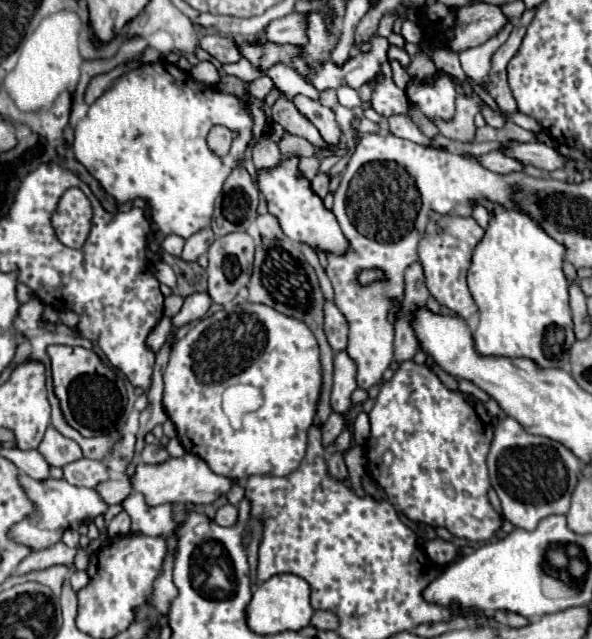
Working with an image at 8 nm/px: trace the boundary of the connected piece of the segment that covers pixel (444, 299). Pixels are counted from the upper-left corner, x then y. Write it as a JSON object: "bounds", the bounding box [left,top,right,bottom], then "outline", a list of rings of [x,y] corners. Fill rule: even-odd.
{"bounds":[418,214,484,320],"outline":[[[430,214],[430,224],[424,240],[418,246],[420,262],[424,266],[424,276],[430,294],[438,300],[440,306],[446,306],[454,314],[458,314],[464,320],[470,320],[478,306],[466,286],[466,272],[472,262],[472,250],[476,248],[476,242],[484,238],[484,230],[478,226],[474,218],[460,218],[460,216],[438,216]],[[436,228],[444,228],[444,232],[436,232]]]}

